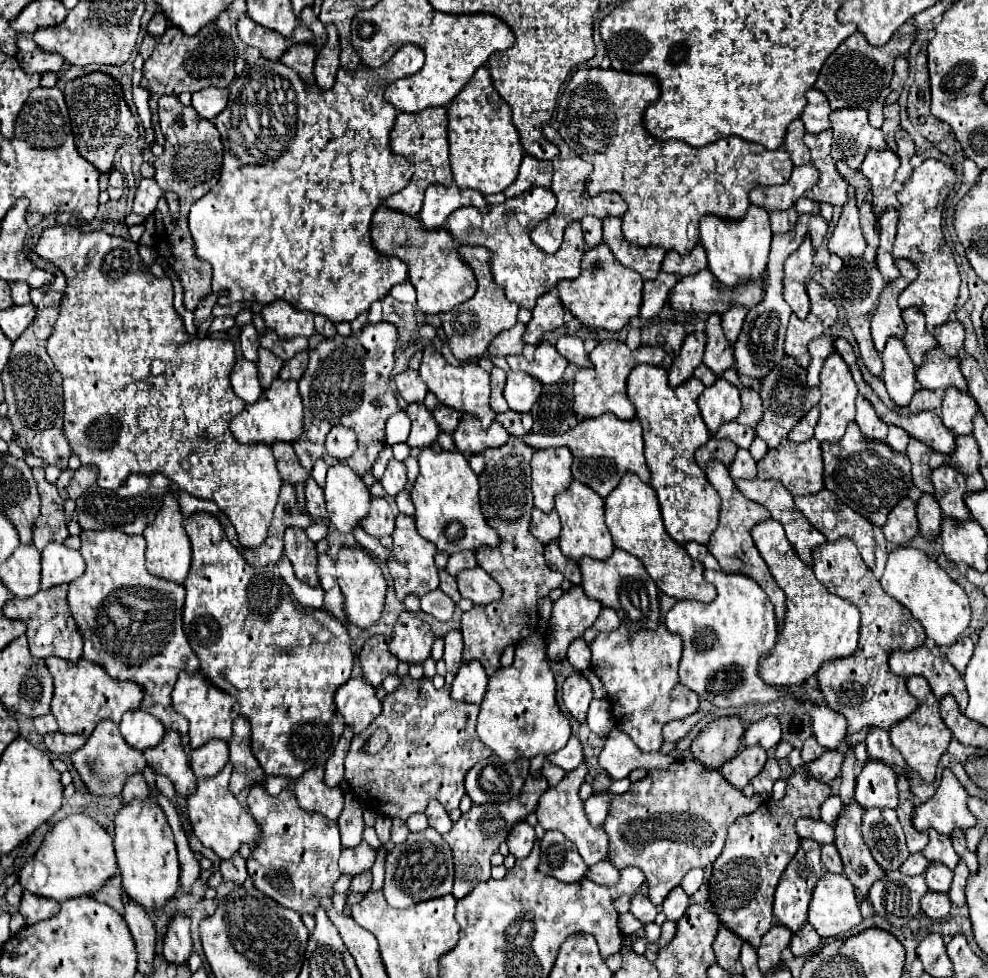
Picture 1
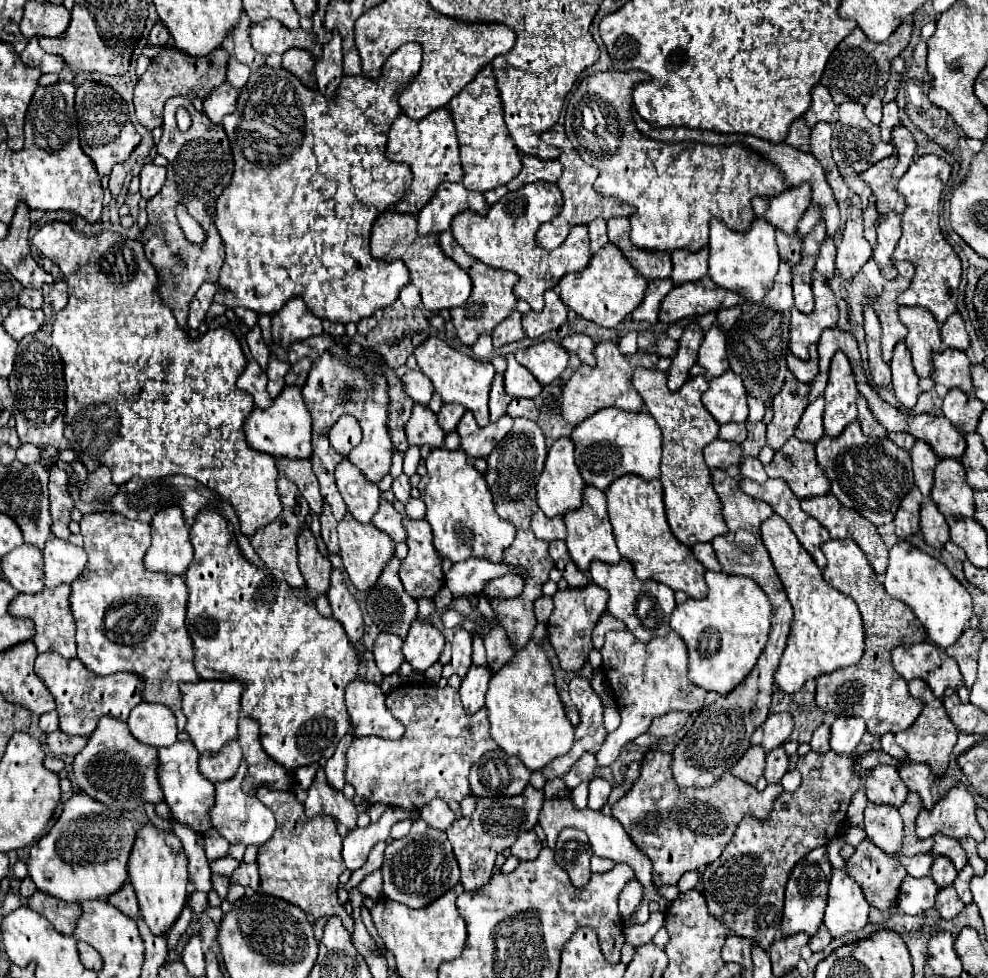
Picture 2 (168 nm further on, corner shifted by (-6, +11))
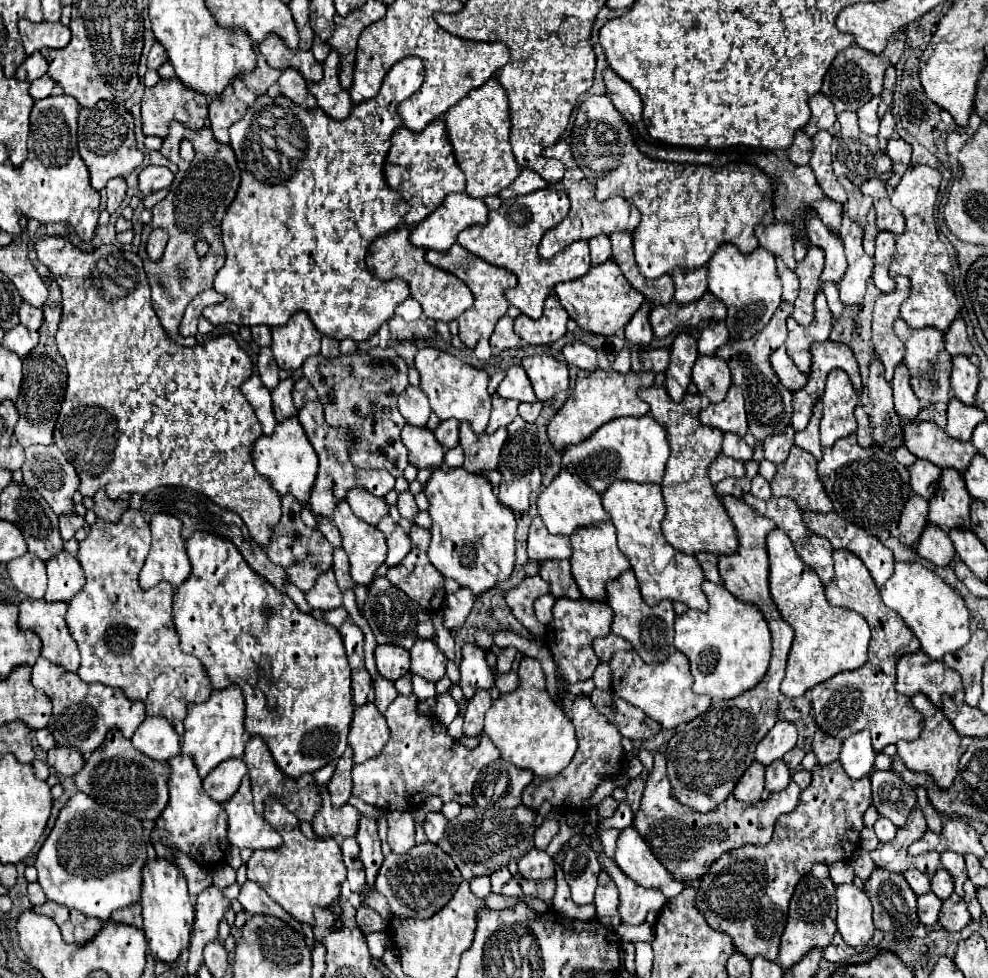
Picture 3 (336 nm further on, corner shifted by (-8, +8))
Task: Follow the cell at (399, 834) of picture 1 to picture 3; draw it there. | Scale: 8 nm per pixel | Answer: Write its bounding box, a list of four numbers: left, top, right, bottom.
[387,812,415,854]

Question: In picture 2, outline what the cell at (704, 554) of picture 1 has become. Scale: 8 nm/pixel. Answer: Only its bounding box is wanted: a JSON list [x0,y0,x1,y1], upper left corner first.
[691,543,721,571]

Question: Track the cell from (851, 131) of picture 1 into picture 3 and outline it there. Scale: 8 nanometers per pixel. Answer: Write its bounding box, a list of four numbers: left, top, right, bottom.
[831,112,891,188]

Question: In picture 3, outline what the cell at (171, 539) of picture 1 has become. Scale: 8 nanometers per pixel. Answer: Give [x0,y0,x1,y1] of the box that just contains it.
[139,512,191,590]

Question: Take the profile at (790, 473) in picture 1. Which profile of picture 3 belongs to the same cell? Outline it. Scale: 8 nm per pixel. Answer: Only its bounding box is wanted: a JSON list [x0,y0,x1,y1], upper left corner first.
[771,446,831,514]

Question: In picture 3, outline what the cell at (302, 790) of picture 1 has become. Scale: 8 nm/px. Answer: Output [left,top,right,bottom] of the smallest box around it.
[313,786,359,838]

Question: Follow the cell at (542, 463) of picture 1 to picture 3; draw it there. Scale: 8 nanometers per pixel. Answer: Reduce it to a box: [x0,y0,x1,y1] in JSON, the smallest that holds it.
[537,468,611,536]

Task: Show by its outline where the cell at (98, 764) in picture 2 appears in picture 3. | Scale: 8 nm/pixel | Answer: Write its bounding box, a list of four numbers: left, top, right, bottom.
[75,730,169,820]

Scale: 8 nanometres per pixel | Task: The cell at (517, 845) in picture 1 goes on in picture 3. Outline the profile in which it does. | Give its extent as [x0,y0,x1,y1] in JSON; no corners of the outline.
[519,850,555,880]

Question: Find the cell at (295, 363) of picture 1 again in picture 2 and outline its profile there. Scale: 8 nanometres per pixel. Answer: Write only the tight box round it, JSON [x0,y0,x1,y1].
[285,357,311,385]

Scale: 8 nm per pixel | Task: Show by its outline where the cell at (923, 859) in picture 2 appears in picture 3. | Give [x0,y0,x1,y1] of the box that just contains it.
[903,868,929,896]

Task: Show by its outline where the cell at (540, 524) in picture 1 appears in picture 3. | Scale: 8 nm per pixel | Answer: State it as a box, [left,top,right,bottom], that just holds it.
[527,516,571,562]

